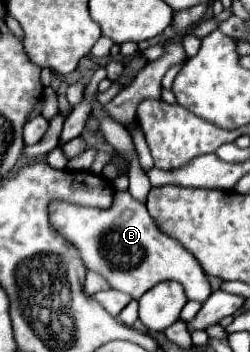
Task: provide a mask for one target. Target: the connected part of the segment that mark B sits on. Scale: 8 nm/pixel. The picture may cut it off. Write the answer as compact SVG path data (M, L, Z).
M115 191L113 205L109 209L77 207L65 201L53 201L49 205L49 219L53 229L73 243L89 271L101 273L113 289L139 299L149 287L159 281L179 281L189 301L205 303L213 293L203 267L197 259L181 247L181 243L163 235L155 221L149 217L147 207L131 197L129 191Z

